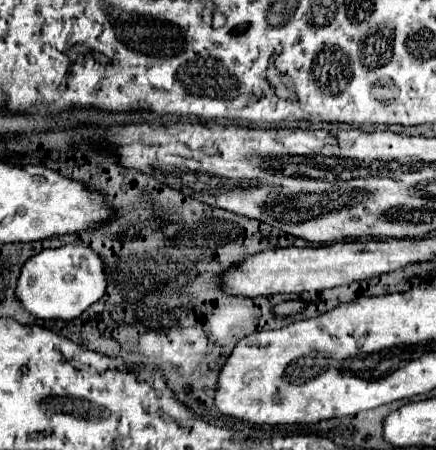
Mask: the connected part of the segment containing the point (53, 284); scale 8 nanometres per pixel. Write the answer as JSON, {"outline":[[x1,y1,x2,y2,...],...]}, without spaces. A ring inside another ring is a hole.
{"outline":[[67,244,55,250,43,250,29,258,17,282,17,296,27,312,41,320,73,320,95,304,107,288,103,258,81,244]]}

